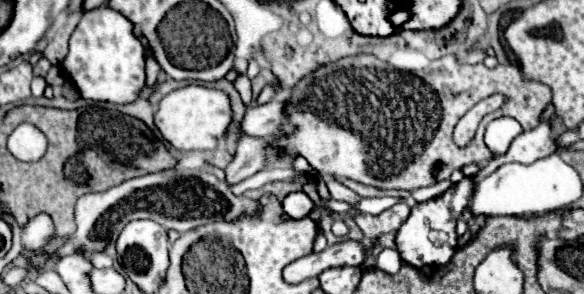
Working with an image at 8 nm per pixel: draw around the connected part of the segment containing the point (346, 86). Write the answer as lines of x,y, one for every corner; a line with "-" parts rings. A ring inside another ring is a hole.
372,54
346,56
336,62
324,64
322,68
304,76
294,88
290,88
284,106
288,128
280,128
270,138
270,146
280,150
280,158
288,156
290,162
294,162
298,156
306,158
308,164
320,174
320,178
344,176
358,184
374,186
380,190
414,190
420,186
430,186
434,182
440,182
448,176
448,172
454,172
466,164
486,166
494,158
494,154
488,152
488,146
484,144
484,130
488,122
500,116
510,116
518,120
524,130
532,130
540,124
540,114
550,104
552,98
548,86
536,82
524,82
518,66
514,64
504,64
490,70
484,64
474,64
474,66
458,64
456,56
444,56
438,62
434,62
434,66
440,66
442,70
430,74
424,70
420,70
418,74
398,72
390,68
388,62
380,62
-
492,94
504,94
508,96
508,102
500,110
484,116
468,148
458,148
452,142
452,130
458,118
462,118
476,102
-
432,110
440,110
440,118
432,118
434,114

